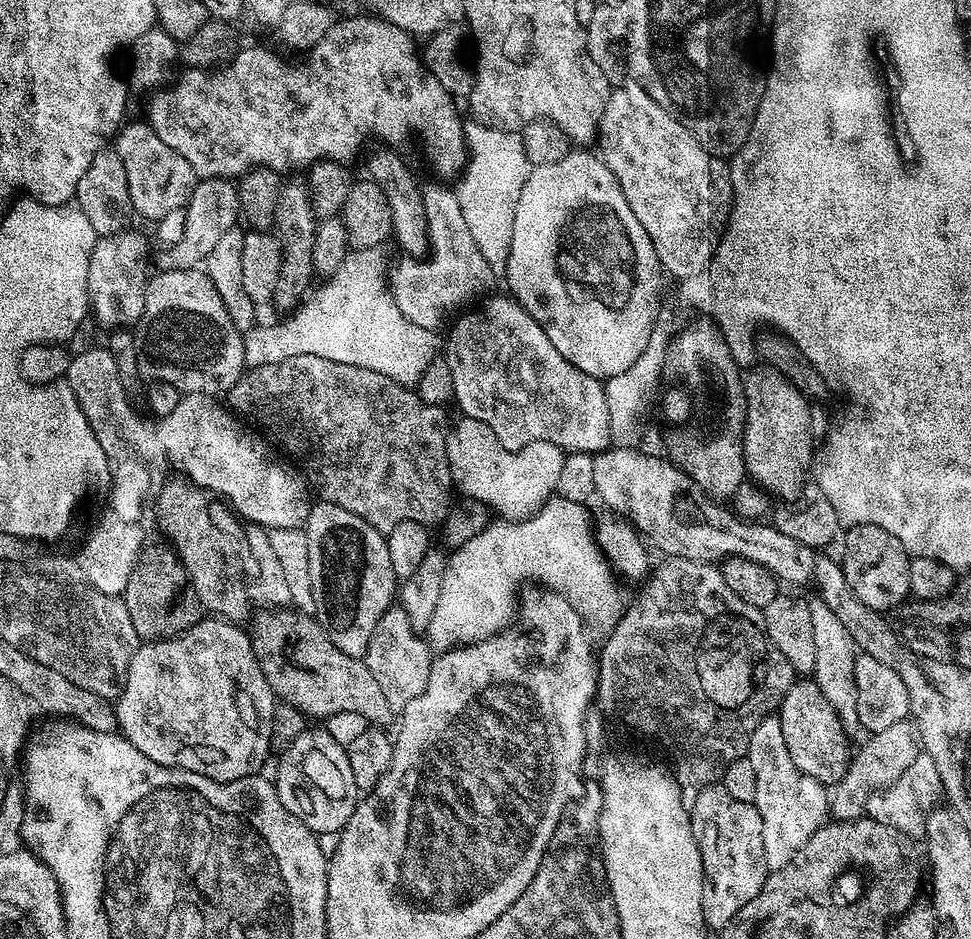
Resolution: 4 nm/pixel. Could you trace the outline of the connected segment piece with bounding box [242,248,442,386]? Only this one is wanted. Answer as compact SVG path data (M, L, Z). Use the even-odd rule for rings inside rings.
M367 248L366 250L352 250L345 256L342 266L338 266L338 270L333 276L327 277L323 281L324 286L317 292L313 300L305 299L303 303L297 307L296 311L291 313L281 324L276 324L271 328L268 324L256 322L250 328L243 329L244 338L244 362L248 368L257 368L258 366L266 366L270 362L282 362L282 358L294 358L298 354L314 354L318 358L330 358L330 362L346 362L346 366L362 366L366 370L374 370L374 374L386 374L386 378L390 378L395 384L405 386L419 385L422 374L426 370L426 366L430 366L430 362L441 351L442 340L439 335L430 329L423 329L422 326L416 326L406 318L405 314L399 310L395 304L395 298L392 297L392 289L390 287L390 264L384 261L383 251L380 248Z

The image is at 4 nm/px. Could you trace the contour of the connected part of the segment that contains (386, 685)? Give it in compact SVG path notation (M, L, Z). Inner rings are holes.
M390 607L382 614L362 657L370 674L374 674L383 697L396 714L403 713L406 705L414 702L414 698L418 698L422 690L426 690L426 682L430 678L433 657L427 643L416 636L419 636L417 629L410 626L404 612L397 607Z

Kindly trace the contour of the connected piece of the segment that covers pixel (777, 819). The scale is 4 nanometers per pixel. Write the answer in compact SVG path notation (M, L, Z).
M769 714L757 722L749 736L746 758L753 764L754 775L758 778L755 806L762 818L764 857L769 869L775 870L786 866L786 862L790 862L790 858L794 858L822 826L829 813L829 793L825 785L794 766L794 758L790 758L790 750L786 750L786 738L782 738L779 715Z

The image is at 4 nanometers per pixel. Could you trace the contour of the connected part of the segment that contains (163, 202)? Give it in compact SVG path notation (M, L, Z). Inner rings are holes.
M147 123L121 127L114 140L114 150L126 166L126 186L130 186L132 211L137 217L145 216L158 222L170 214L170 210L187 205L198 183L196 172L190 162L186 162L182 154L170 150L170 146L166 146L166 142L162 142Z

